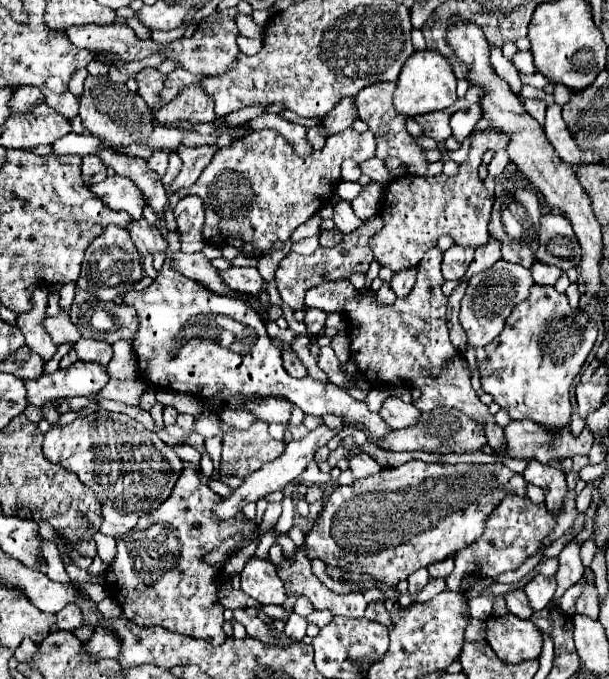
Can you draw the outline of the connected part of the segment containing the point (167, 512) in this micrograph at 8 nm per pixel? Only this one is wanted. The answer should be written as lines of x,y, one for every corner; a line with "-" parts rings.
183,461
181,477
177,479
169,499
161,503
153,513
141,517
133,529
129,529
125,535
117,539
117,555
107,569
105,581
109,593
117,599
117,603
123,607
125,615
133,623
141,623
143,627
159,625
165,627
167,631
183,633
195,639
205,639
215,647
225,641
225,633
221,629
225,621
223,605
219,603
217,597
219,571
217,567
209,567
209,563
205,563
201,555
205,555
205,551
213,551
213,547
229,539
229,535
241,535
241,539
249,539
249,535
253,535
253,529
257,525
249,521
243,515
243,511
239,511
233,519
225,519
225,523
221,523
221,519
213,515
213,507
221,503
221,499
223,497
219,497
215,491
211,491
207,483
201,481
201,469
189,461

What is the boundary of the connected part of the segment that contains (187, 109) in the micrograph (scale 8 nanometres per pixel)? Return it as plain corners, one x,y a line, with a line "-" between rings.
201,85
187,87
173,101
169,101
165,107
157,109
155,119
161,125
175,123
175,121
211,123
215,119
213,99
203,91

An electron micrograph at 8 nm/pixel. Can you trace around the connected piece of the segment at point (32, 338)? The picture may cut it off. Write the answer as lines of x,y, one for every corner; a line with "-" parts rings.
37,287
31,309
27,313
17,315
17,327
21,327
21,331
27,339
27,347
31,351
35,351
37,355
41,355
45,361
49,361
57,351
49,333
43,327
43,323
47,319
47,295
49,295
49,291
45,287

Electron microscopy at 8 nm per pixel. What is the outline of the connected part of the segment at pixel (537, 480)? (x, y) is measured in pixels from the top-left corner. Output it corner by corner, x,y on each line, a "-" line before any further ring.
527,461
527,469
523,471
523,477
531,483
531,485
539,485
545,491
545,505
551,513
559,513
561,505
563,505
563,497
567,491
565,485
565,473
543,465
543,463
529,463

